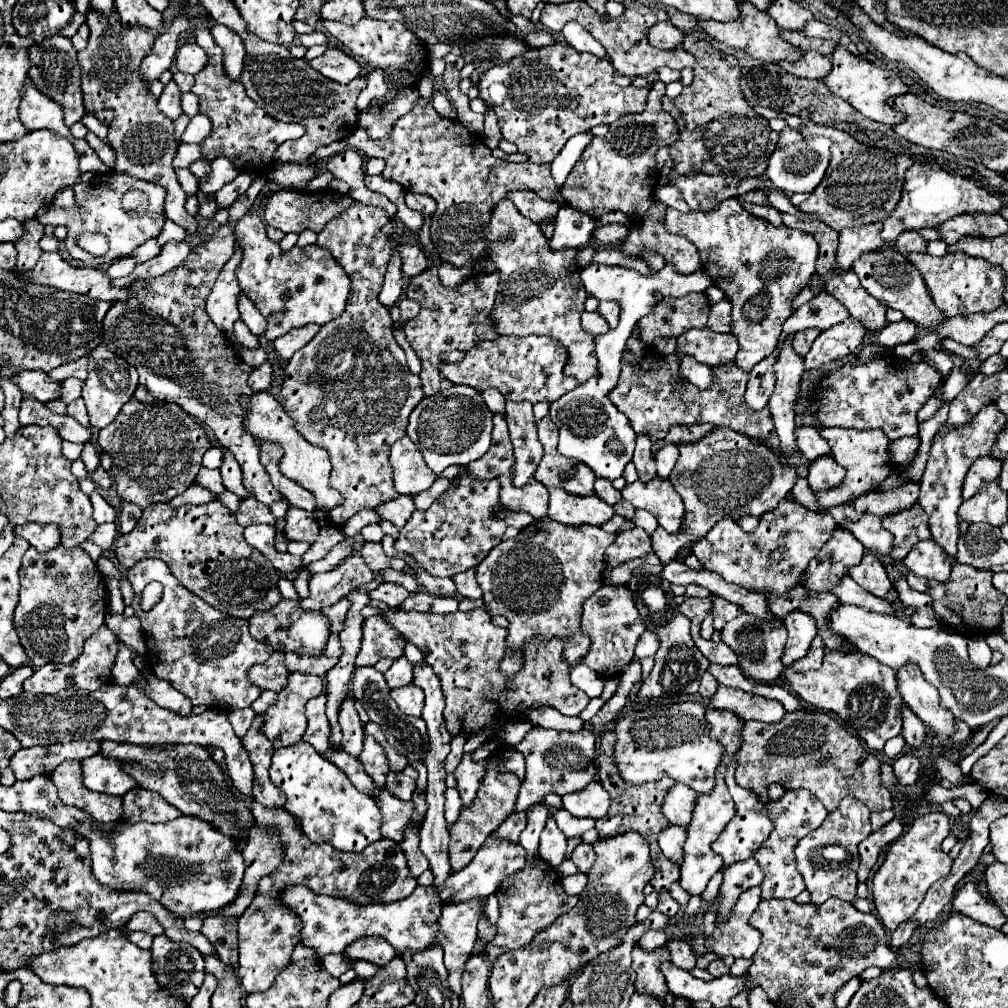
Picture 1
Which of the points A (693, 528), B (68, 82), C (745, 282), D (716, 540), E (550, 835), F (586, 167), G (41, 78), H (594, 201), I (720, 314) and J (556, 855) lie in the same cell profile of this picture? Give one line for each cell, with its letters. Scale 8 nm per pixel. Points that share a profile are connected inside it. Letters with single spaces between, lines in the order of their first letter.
A
B G
C
D
E J
F H
I

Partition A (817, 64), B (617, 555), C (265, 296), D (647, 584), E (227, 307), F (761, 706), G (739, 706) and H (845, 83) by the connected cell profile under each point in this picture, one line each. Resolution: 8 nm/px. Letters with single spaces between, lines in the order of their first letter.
A
B
C
D
E
F G
H

